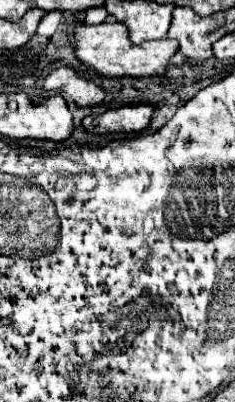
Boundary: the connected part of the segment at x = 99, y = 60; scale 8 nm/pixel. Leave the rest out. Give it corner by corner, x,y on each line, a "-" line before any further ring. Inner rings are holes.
104,21
100,25
78,25
74,31
78,45
76,55
88,69
104,77
154,77
164,75
172,55
178,51
178,41
162,39
162,41
144,41
142,45
134,45
128,37
126,25
120,21

